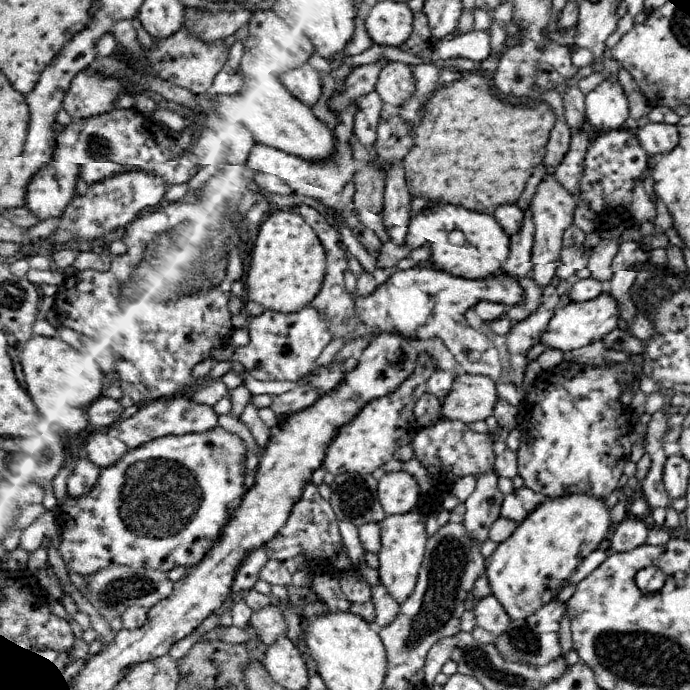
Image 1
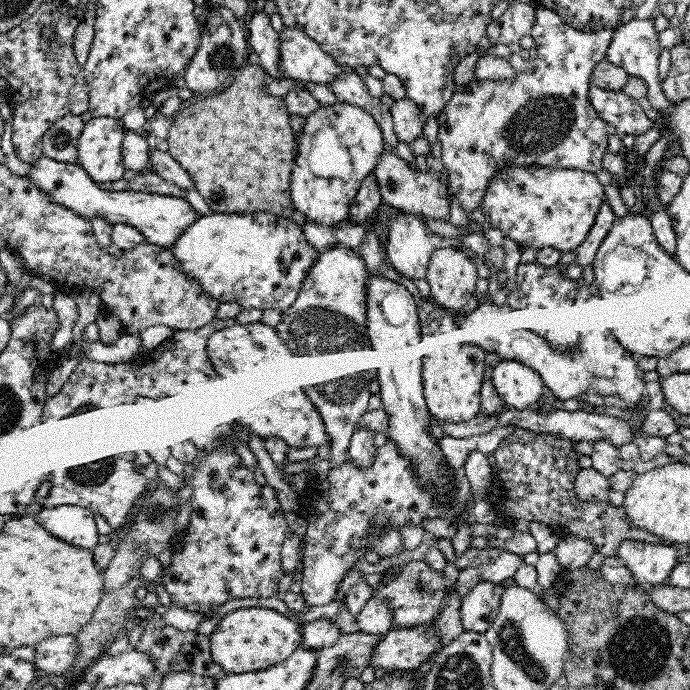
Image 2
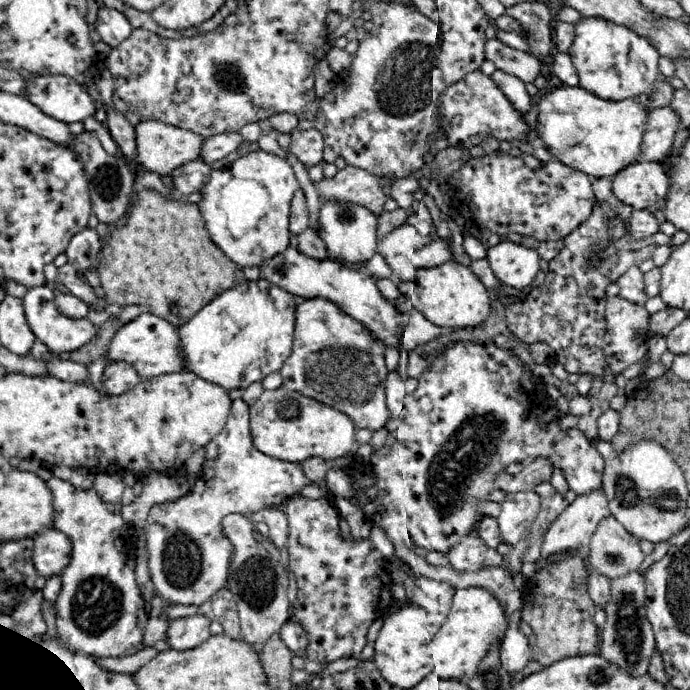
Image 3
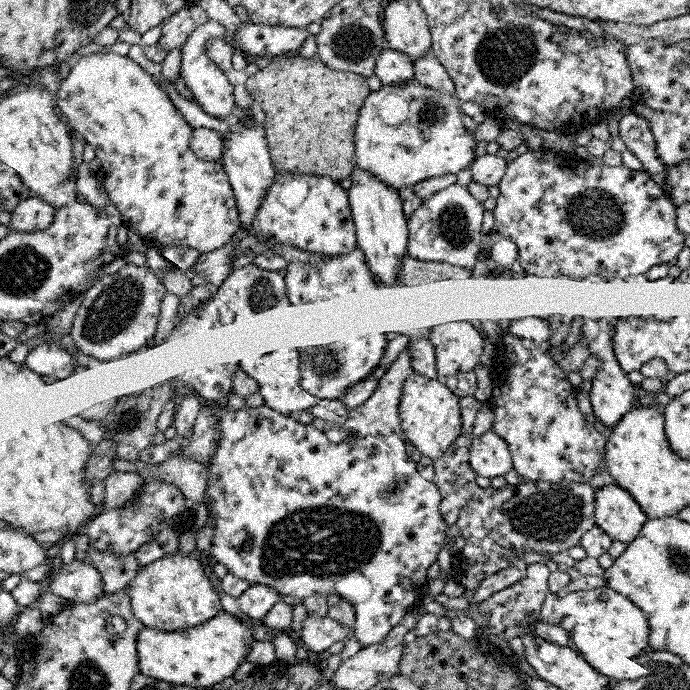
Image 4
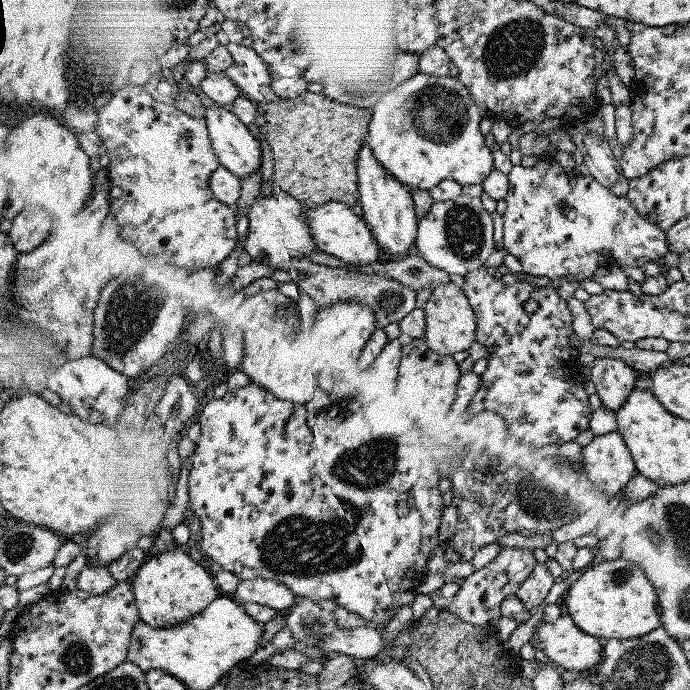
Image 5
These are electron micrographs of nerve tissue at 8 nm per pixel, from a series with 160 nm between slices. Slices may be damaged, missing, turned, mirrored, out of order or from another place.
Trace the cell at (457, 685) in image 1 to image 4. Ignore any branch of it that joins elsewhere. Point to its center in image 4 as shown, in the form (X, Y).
(617, 514)

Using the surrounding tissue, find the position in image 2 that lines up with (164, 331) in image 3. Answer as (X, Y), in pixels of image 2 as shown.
(201, 215)

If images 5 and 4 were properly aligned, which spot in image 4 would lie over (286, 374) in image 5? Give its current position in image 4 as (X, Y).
(287, 389)

